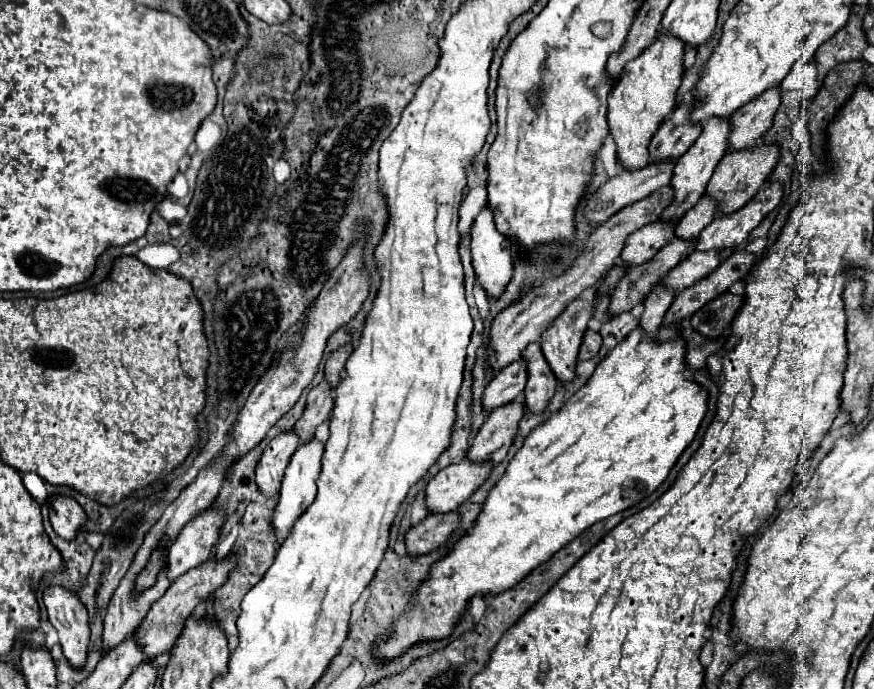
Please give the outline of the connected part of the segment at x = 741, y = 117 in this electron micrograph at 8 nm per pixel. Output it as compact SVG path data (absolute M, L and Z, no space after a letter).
M781 87L767 89L759 101L751 101L751 105L743 105L731 115L733 131L729 137L729 149L747 149L757 143L771 127L777 107L781 103Z

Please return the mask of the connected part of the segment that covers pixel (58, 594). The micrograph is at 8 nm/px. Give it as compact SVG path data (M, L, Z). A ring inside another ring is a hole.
M49 587L43 595L49 621L59 633L59 643L73 669L83 669L89 651L87 609L79 597L63 587Z

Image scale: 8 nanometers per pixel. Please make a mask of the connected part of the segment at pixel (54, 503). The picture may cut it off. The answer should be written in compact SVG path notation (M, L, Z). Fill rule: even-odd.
M63 495L51 497L49 505L51 505L49 507L51 525L53 525L55 533L63 539L69 539L69 541L75 539L89 521L83 507L71 497L63 497Z

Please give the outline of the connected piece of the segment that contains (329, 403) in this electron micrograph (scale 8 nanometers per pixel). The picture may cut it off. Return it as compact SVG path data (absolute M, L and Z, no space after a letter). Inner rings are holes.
M323 379L319 385L315 385L307 395L307 407L303 417L295 425L295 433L299 435L301 443L309 441L315 433L315 429L329 419L329 413L333 409L333 395L331 385L327 379Z

